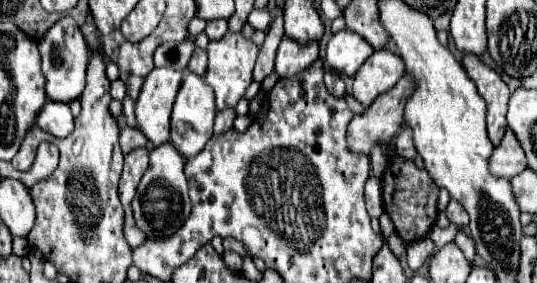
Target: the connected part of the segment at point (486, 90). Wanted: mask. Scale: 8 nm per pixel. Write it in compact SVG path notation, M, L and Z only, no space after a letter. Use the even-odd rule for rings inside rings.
M467 53L463 57L463 67L467 71L467 75L475 81L479 95L485 99L487 103L487 131L489 131L489 139L493 145L499 145L505 129L507 129L507 103L511 97L511 91L507 87L507 83L501 79L501 75L491 69L489 65L485 65L477 55Z

